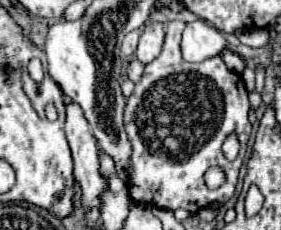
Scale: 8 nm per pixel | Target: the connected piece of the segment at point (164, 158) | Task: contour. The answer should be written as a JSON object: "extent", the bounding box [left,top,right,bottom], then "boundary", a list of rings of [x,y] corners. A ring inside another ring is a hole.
{"extent":[125,21,251,213],"boundary":[[[169,21],[165,27],[165,43],[163,51],[153,63],[145,65],[145,73],[141,81],[135,85],[133,95],[127,99],[125,107],[125,129],[133,143],[133,157],[131,157],[131,175],[129,175],[129,195],[135,203],[149,205],[149,207],[161,207],[161,209],[187,209],[191,213],[197,213],[199,209],[205,209],[213,203],[227,203],[237,185],[239,167],[243,163],[249,135],[251,135],[251,123],[247,119],[249,113],[249,99],[243,85],[243,79],[239,73],[227,69],[223,59],[207,59],[203,63],[187,63],[181,57],[181,33],[185,29],[183,21]],[[235,131],[241,141],[239,157],[235,161],[223,159],[221,143],[223,139]],[[211,167],[221,167],[225,173],[225,183],[217,189],[209,189],[205,185],[205,171]]]}

